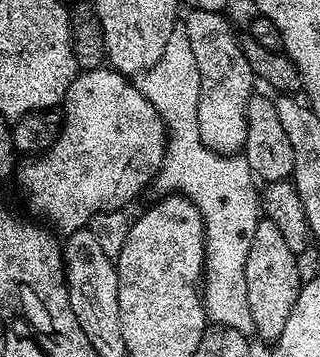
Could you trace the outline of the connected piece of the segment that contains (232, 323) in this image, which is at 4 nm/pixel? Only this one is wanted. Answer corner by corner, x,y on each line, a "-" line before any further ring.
182,27
172,31
165,51
161,51
161,59
142,74
141,88
167,129
167,154
154,179
154,188
159,188
163,195
187,197
203,216
205,249
201,292
207,320
250,334
255,324
249,311
249,290
245,287
245,259
249,256
253,231
261,220
261,193
246,156
214,153
201,143
197,131
201,75
197,75
197,59
193,59
189,35

